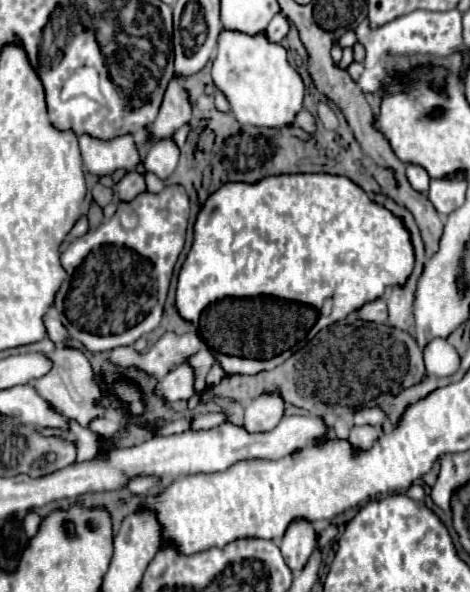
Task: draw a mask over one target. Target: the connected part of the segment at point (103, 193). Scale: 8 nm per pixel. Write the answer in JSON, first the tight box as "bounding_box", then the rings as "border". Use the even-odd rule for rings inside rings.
{"bounding_box":[93,183,113,207],"border":[[[97,183],[95,187],[93,187],[93,201],[99,205],[99,207],[105,207],[107,203],[111,203],[113,201],[113,191],[111,189],[107,189],[107,187],[103,187],[101,183]]]}

